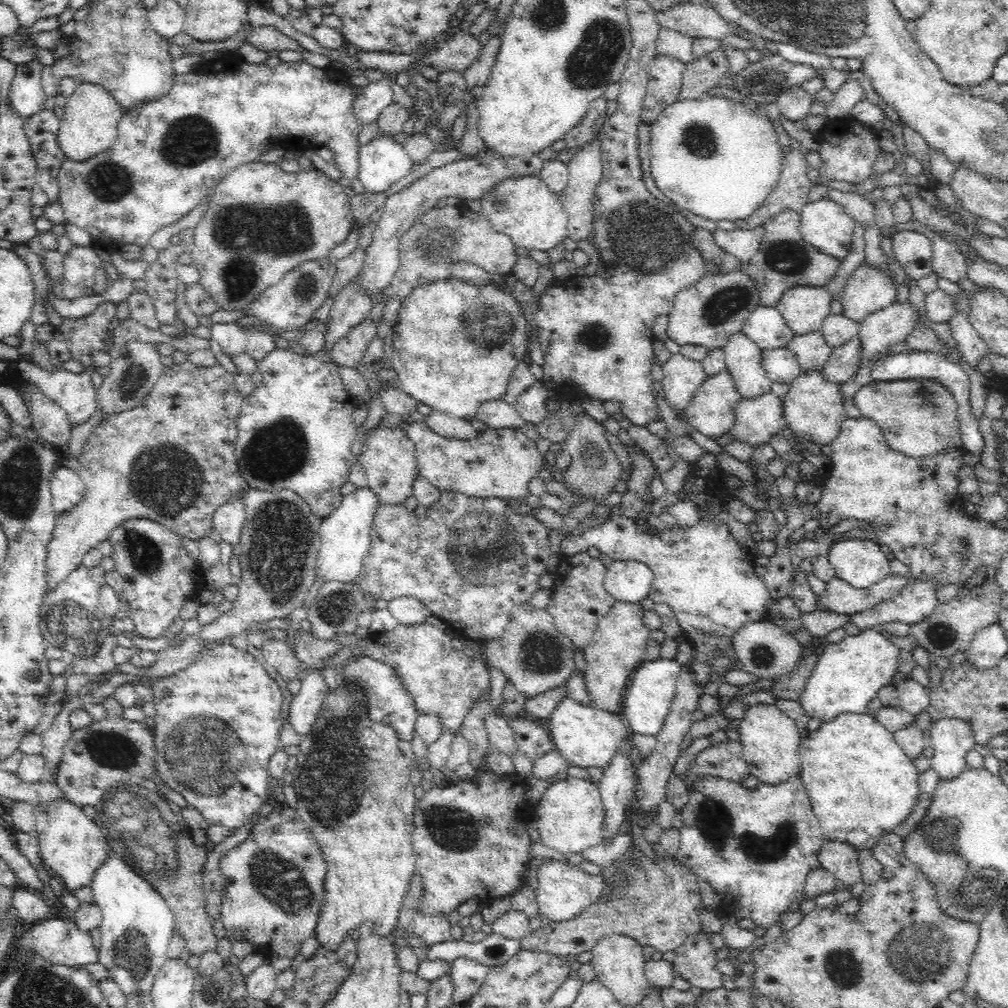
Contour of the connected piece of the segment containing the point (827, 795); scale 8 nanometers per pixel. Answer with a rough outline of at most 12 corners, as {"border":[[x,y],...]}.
{"border":[[842,713],[799,746],[828,841],[870,850],[916,806],[893,733]]}

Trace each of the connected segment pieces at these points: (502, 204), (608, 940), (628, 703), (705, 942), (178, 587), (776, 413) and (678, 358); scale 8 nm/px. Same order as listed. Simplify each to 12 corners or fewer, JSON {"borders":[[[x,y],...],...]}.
{"borders":[[[539,176],[502,177],[478,214],[517,247],[568,239],[559,193]],[[621,933],[592,946],[598,978],[623,1004],[650,989],[643,946]],[[644,661],[619,714],[632,734],[657,736],[682,664]],[[706,932],[690,934],[673,967],[703,992],[723,987]],[[145,517],[107,540],[136,634],[200,593],[184,540]],[[771,390],[742,397],[730,433],[753,447],[787,427]],[[671,353],[661,386],[684,410],[708,373],[700,361]]]}

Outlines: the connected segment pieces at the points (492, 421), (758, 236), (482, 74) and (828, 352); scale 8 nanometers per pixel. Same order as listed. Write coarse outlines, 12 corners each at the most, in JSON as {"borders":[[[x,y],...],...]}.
{"borders":[[[504,399],[482,404],[476,416],[490,429],[523,430],[527,422]],[[762,226],[711,233],[716,246],[742,267],[760,248]],[[490,38],[463,74],[472,90],[486,86],[502,39]],[[822,331],[797,335],[787,348],[801,370],[822,370],[835,349]]]}

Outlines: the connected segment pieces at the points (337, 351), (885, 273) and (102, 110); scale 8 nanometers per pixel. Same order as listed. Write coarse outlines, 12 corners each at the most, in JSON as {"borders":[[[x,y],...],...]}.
{"borders":[[[362,322],[329,350],[339,366],[358,368],[376,323]],[[864,262],[844,282],[840,302],[861,323],[896,298],[895,275]],[[79,84],[57,141],[86,160],[116,140],[125,108],[108,89]]]}

